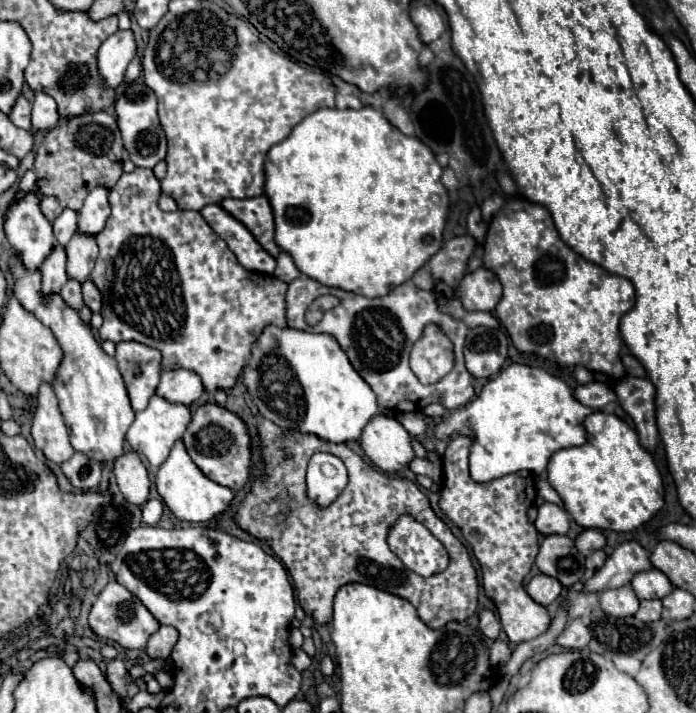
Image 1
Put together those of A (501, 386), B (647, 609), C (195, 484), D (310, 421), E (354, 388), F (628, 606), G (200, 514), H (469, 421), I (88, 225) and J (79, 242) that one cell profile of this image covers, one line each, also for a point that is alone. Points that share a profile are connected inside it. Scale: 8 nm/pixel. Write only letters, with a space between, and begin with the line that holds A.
A H
B
C G
D E
F
I
J

